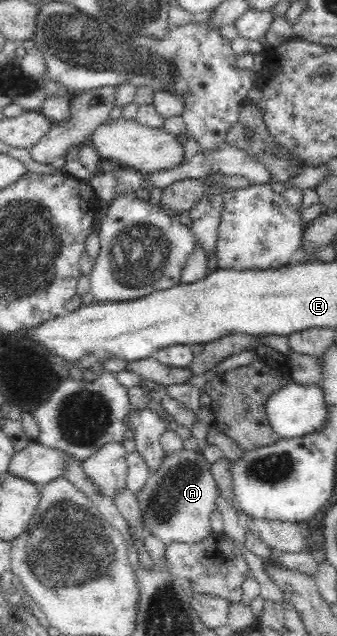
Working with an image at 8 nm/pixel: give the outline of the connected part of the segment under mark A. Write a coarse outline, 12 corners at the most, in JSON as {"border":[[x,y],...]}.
{"border":[[172,452],[135,494],[167,547],[211,533],[211,464]]}

